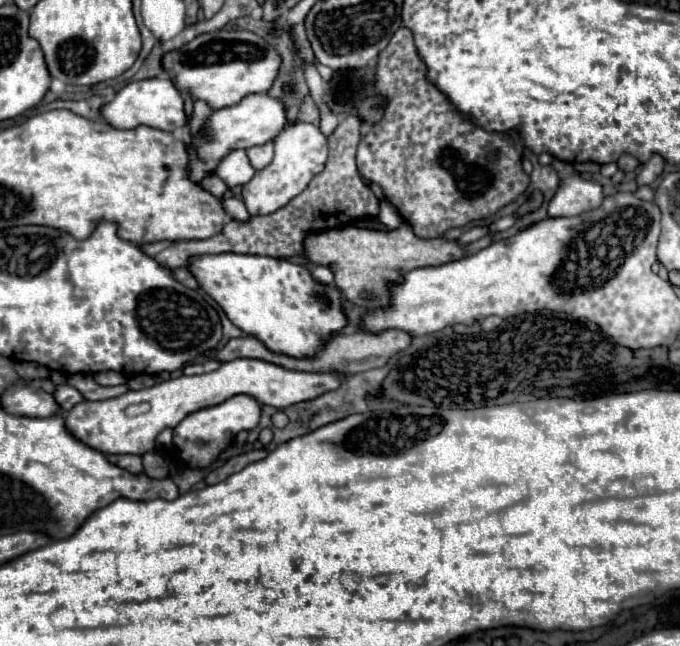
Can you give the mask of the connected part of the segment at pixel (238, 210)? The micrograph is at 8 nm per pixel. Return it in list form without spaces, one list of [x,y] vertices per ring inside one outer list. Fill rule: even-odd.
[[[229,197],[229,199],[223,201],[223,207],[225,207],[225,211],[229,213],[229,217],[239,219],[239,221],[247,221],[247,217],[241,217],[241,213],[247,215],[247,211],[245,211],[245,203],[243,203],[241,199],[237,199],[237,197]]]

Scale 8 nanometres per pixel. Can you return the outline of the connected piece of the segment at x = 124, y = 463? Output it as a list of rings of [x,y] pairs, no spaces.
[[[113,455],[107,459],[127,471],[131,471],[131,473],[143,473],[143,463],[141,463],[139,455]]]

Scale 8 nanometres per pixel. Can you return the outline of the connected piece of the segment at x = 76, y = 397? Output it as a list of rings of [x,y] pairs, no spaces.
[[[61,385],[61,389],[55,391],[55,399],[57,399],[61,411],[69,411],[69,409],[73,409],[77,403],[81,403],[85,397],[83,397],[77,389],[71,389],[69,385]]]

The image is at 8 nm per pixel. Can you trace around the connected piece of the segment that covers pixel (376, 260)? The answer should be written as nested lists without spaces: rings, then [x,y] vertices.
[[[401,225],[395,231],[373,231],[361,227],[343,227],[327,233],[309,235],[305,241],[307,257],[313,263],[321,263],[333,269],[335,285],[345,297],[363,307],[377,309],[377,305],[389,305],[389,281],[401,281],[409,269],[445,265],[449,261],[465,257],[465,247],[445,237],[421,239],[413,233],[411,225]]]

